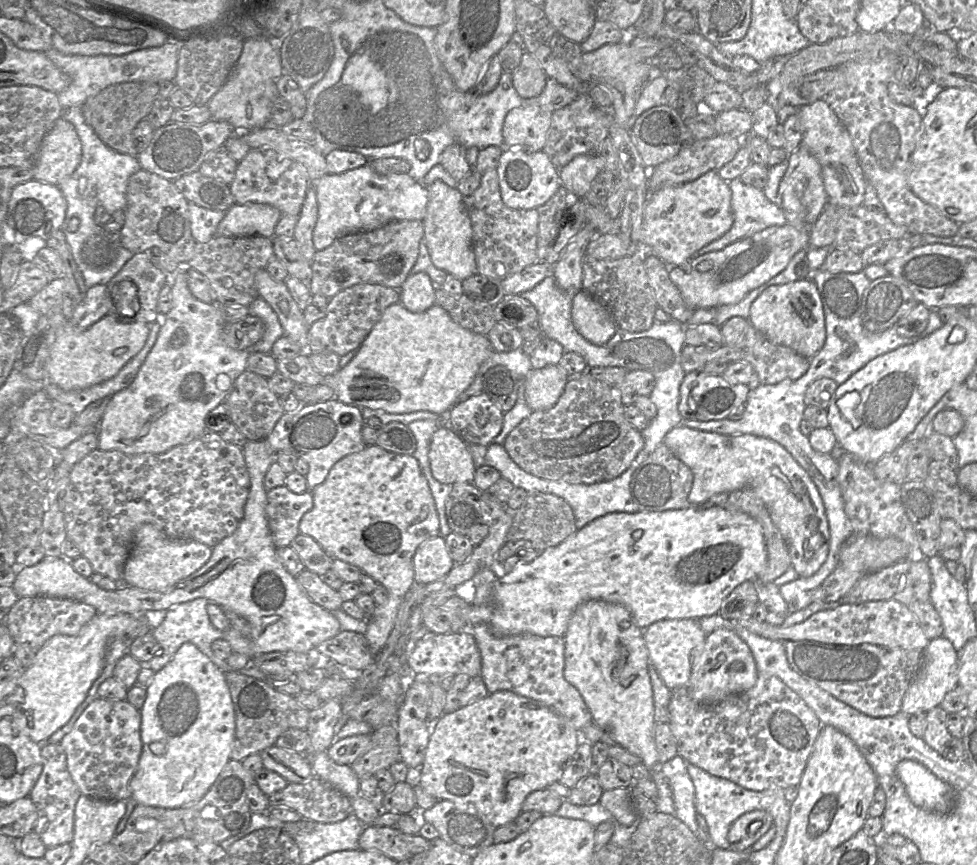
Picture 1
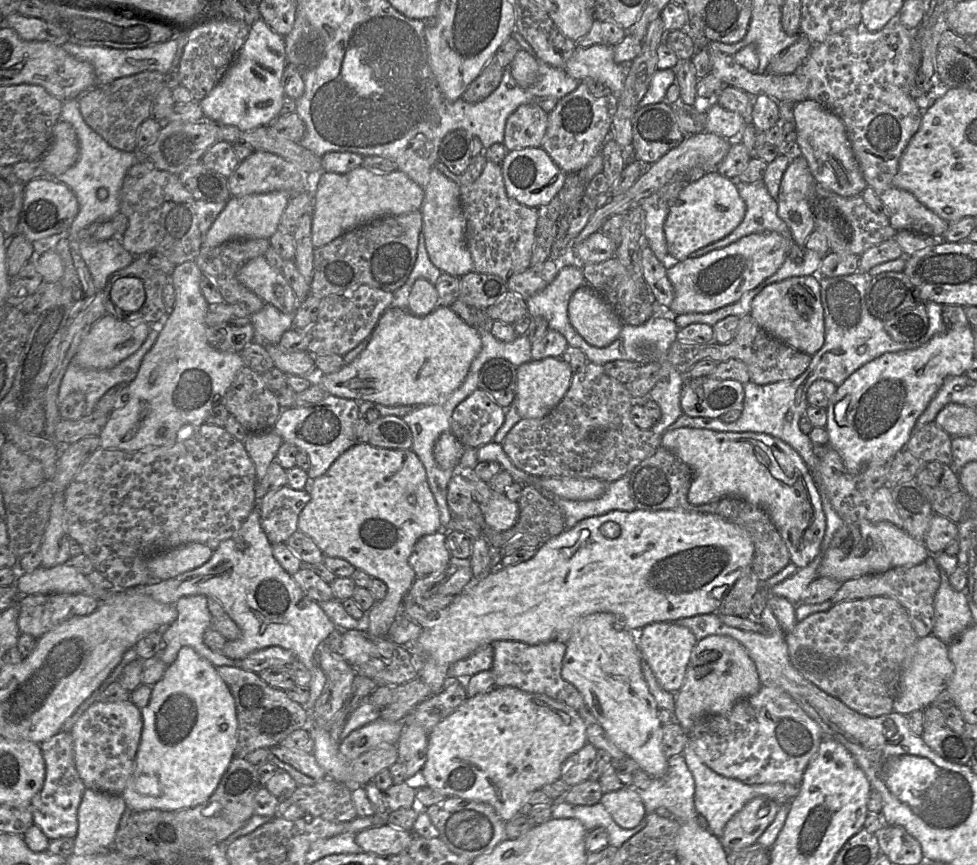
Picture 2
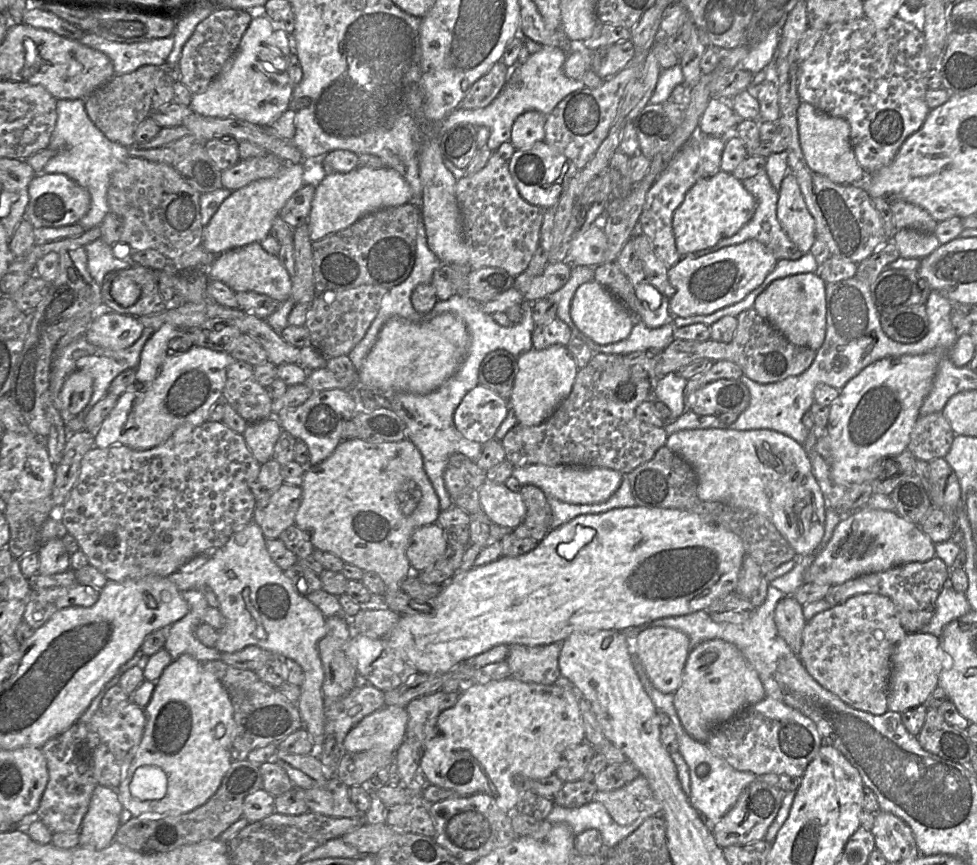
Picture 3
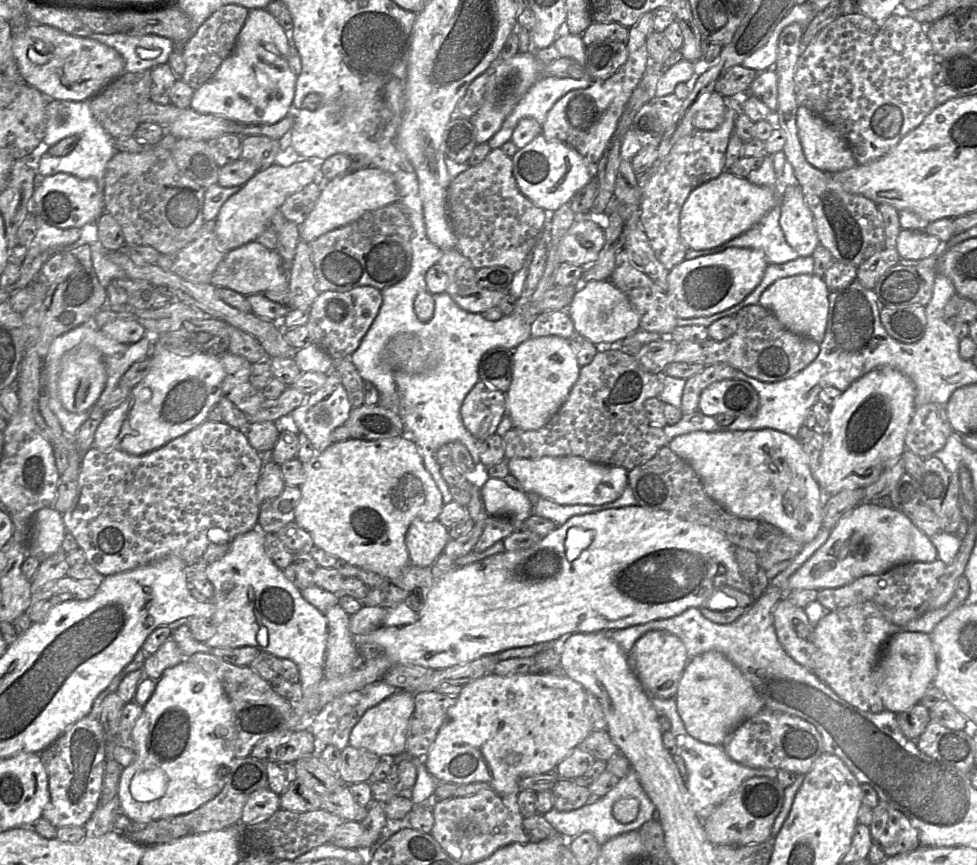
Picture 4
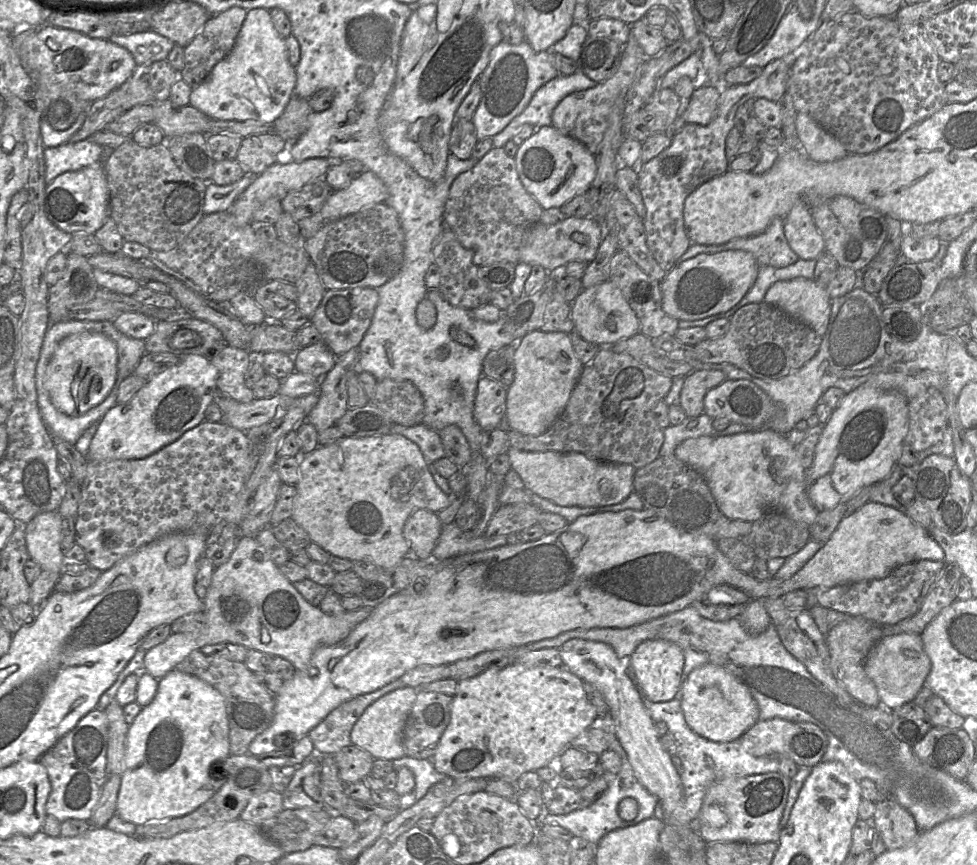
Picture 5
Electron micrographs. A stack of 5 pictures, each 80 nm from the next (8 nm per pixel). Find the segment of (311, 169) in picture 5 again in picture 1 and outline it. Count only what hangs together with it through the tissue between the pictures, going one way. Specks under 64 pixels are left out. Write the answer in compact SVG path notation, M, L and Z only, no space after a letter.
M262 203L233 204L217 227L219 237L274 237L275 226L282 216L279 209Z

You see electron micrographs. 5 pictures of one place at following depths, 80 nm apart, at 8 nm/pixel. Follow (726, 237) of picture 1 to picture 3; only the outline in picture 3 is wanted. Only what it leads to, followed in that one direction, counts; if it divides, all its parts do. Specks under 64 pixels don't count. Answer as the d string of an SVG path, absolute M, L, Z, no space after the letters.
M762 170L757 175L742 180L742 184L745 189L750 192L756 201L756 209L753 217L750 221L745 224L738 232L728 238L720 240L716 245L699 250L697 252L689 253L683 257L696 259L700 256L706 255L708 253L717 251L722 247L729 245L740 244L747 240L757 240L768 249L772 251L777 260L790 259L798 260L801 258L803 253L797 248L797 246L790 240L785 231L782 229L778 219L777 219L777 203L779 198L779 192L775 190L772 186L766 170Z

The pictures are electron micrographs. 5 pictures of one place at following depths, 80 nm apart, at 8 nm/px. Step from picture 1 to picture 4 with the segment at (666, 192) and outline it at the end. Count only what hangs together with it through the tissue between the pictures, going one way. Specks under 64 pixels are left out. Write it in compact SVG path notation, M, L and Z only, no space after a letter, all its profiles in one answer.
M724 170L718 177L699 185L691 191L680 212L680 236L691 250L713 248L748 231L776 204L777 195L771 188L752 184L747 178L736 176L729 170Z

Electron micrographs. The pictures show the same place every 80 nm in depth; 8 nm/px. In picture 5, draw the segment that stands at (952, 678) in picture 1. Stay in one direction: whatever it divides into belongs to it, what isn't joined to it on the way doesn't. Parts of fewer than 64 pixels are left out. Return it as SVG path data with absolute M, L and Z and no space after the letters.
M902 633L882 637L865 658L864 670L877 688L881 705L894 710L905 703L913 702L924 686L931 670L931 662L924 650L921 636Z

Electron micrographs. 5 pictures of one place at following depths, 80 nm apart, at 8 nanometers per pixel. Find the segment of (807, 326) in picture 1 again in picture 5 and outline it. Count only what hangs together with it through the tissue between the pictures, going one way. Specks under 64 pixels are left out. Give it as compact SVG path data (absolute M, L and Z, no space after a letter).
M798 277L772 284L763 302L802 321L823 337L829 324L831 300L826 287L813 279Z

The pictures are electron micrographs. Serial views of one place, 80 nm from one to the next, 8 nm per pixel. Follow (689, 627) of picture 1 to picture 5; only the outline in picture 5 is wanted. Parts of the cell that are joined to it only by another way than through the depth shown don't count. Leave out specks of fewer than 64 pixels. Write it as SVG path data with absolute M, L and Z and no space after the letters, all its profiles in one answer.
M655 639L640 643L627 659L630 673L640 691L653 702L666 702L680 696L683 683L684 653L671 641Z

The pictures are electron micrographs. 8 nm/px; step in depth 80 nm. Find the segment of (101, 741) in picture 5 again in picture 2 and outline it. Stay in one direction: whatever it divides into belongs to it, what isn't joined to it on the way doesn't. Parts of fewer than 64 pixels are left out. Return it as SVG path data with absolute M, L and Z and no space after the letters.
M60 731L39 745L46 773L42 789L32 798L30 804L34 824L49 840L75 838L78 832L78 808L87 788L75 766L73 738L70 732Z

